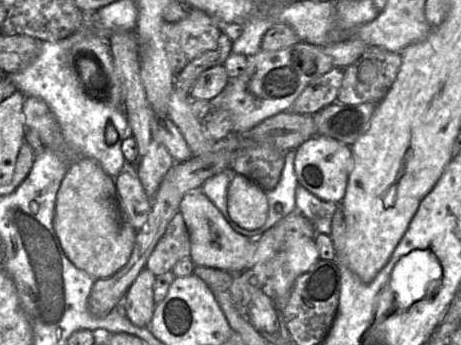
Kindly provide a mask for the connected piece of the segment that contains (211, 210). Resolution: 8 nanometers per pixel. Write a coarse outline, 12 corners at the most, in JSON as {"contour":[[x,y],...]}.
{"contour":[[201,188],[179,211],[196,266],[238,272],[259,238],[233,230]]}

